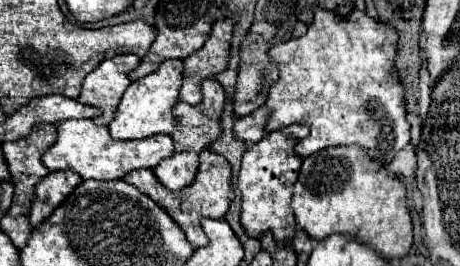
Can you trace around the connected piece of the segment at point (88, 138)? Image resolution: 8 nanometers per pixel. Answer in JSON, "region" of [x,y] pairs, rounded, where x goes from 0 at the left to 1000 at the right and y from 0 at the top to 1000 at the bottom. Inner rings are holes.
{"region":[[[141,447],[124,470],[124,530],[93,575],[89,613],[107,643],[154,635],[180,673],[263,673],[289,635],[328,635],[350,598],[376,575],[376,530],[367,508],[328,508],[289,530],[250,530],[237,515],[228,470],[207,470],[198,447]]]}

